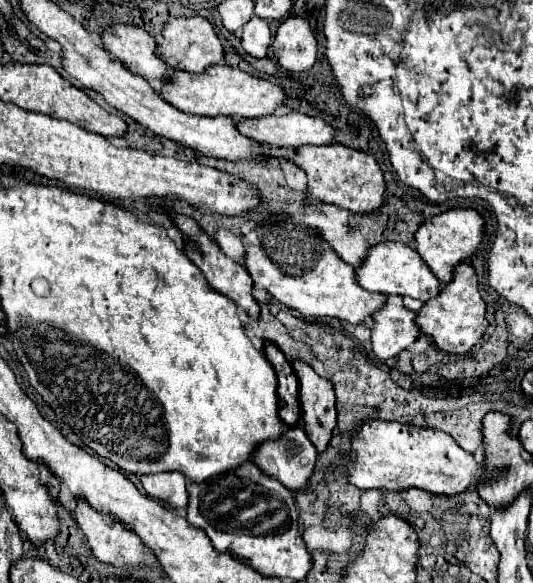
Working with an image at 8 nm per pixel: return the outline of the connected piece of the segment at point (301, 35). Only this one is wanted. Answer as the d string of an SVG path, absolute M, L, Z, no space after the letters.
M303 17L283 19L277 27L271 49L277 65L293 73L307 71L317 61L317 41Z

